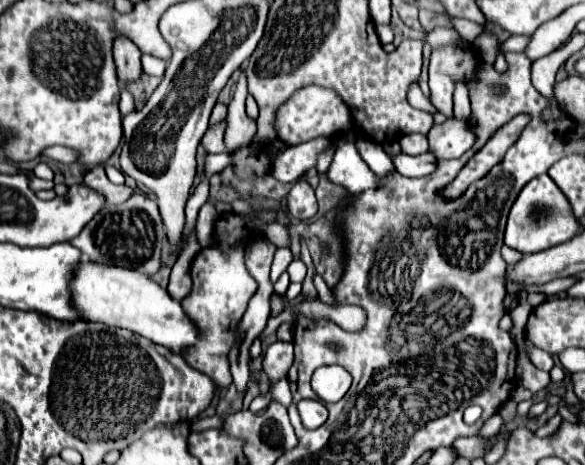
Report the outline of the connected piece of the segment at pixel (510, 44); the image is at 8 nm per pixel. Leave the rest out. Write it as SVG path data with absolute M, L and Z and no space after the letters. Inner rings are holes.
M512 35L510 39L506 39L506 41L502 43L502 53L508 53L508 51L520 53L520 51L524 51L524 47L528 45L528 41L530 41L530 37L516 37L516 35Z

